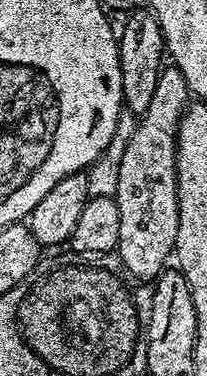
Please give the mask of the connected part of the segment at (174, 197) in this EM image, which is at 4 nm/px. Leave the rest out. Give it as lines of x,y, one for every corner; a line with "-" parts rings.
175,66
164,67
149,110
136,123
119,160
119,181
113,199
121,210
121,234
117,256
135,276
150,281
164,271
167,255
175,251
179,229
179,178
175,157
179,143
179,123
189,107
186,79

